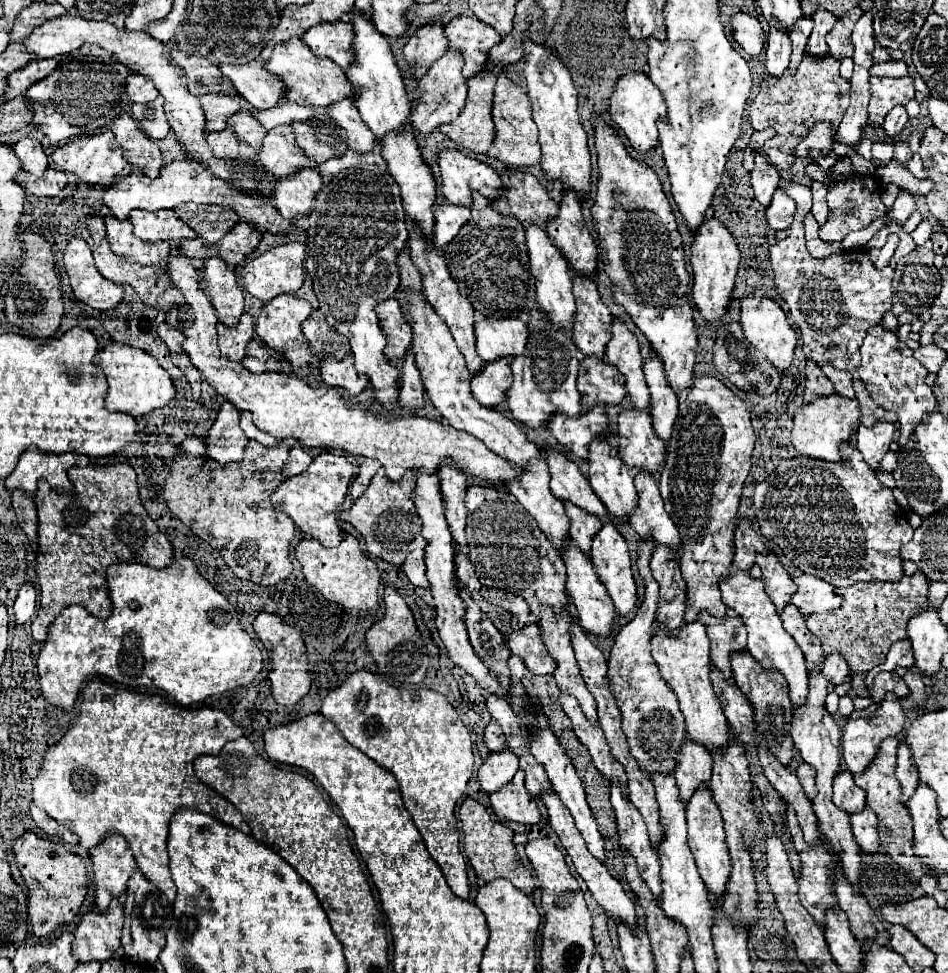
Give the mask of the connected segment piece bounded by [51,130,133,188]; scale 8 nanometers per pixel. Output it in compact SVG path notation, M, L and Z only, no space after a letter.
M107 130L103 134L95 134L95 136L89 136L89 138L67 142L67 144L55 148L51 158L57 164L57 168L77 174L87 184L99 184L103 188L109 188L109 186L113 186L113 180L123 178L125 174L133 172L133 166L127 164L121 150L113 150L111 144L113 144L113 132Z

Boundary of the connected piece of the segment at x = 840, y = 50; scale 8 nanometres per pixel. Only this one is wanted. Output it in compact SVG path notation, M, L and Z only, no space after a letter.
M851 8L849 12L845 12L837 24L833 26L833 30L825 36L829 52L833 58L845 58L853 54L853 44L851 44L851 30L855 26L855 22L861 18L863 10L861 8Z

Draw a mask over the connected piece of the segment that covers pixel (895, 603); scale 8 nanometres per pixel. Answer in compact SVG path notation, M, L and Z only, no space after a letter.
M919 570L913 576L903 576L901 582L859 582L847 588L837 588L837 594L843 598L843 604L837 610L811 614L807 618L807 628L821 640L825 654L831 654L833 650L845 654L853 672L851 688L857 696L869 696L865 686L867 672L885 660L891 644L907 638L905 626L913 616L913 610L925 610L927 590L929 580Z

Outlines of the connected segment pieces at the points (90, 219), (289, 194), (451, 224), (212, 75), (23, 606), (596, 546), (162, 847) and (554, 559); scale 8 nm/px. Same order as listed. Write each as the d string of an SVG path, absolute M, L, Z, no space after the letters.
M89 212L87 214L87 230L91 234L91 250L93 250L93 256L95 256L95 266L99 270L99 274L115 284L127 284L131 286L141 302L145 306L151 306L155 310L161 310L161 312L167 312L175 306L179 306L183 302L183 296L181 292L169 282L169 276L167 276L167 268L159 270L159 268L153 268L153 266L139 266L139 264L129 264L129 262L121 262L121 258L117 254L113 254L109 250L109 244L107 244L107 238L105 238L105 226L103 226L103 218L97 214L97 212Z
M301 170L293 178L279 178L275 184L273 204L283 218L303 218L315 208L315 198L323 188L323 180L315 170Z
M445 204L437 210L435 214L435 236L433 236L433 246L435 248L443 248L447 246L457 232L461 230L463 224L467 224L471 218L469 208L463 206L453 206L453 204Z
M167 44L171 58L187 72L187 80L189 80L189 92L195 96L203 96L203 94L227 94L236 96L236 90L233 85L217 66L209 64L205 58L199 56L187 56L181 50L177 50L175 44Z
M27 582L27 584L21 586L21 590L19 590L19 594L17 594L17 600L15 600L15 606L13 606L13 610L15 610L15 624L17 624L17 626L29 622L31 616L35 614L35 604L37 604L35 596L37 596L37 594L35 594L33 584Z
M605 524L601 528L601 532L593 538L593 548L591 548L591 560L593 566L597 570L597 576L601 578L603 586L609 590L613 602L615 602L615 610L621 616L627 616L629 612L633 612L635 604L637 604L637 588L635 588L635 580L633 580L633 572L631 572L631 556L627 550L627 542L621 536L621 532L617 530L615 524Z
M91 680L83 688L79 716L73 720L65 736L47 750L43 766L33 780L33 802L45 810L53 820L67 826L79 836L85 850L95 848L109 830L119 832L133 850L139 870L149 878L167 898L175 900L175 884L169 872L167 858L167 830L169 818L181 806L199 808L225 824L243 830L245 822L241 812L209 786L201 784L193 772L193 760L201 754L219 754L229 740L244 735L227 714L215 708L183 708L161 694L119 690L107 682Z
M471 486L465 496L467 508L467 546L469 560L485 588L499 588L525 598L533 616L539 618L541 606L561 610L567 604L565 564L561 554L539 530L535 518L505 488Z

